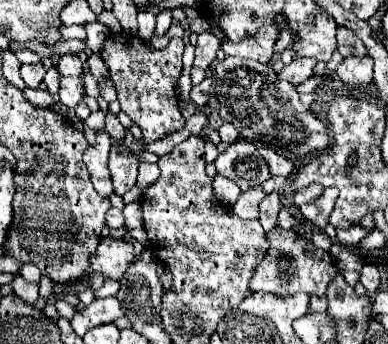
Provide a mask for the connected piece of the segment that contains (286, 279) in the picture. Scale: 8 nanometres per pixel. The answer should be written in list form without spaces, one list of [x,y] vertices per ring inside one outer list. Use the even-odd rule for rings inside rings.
[[[281,227],[269,231],[267,241],[269,241],[269,249],[263,261],[257,265],[255,275],[249,283],[251,293],[271,293],[279,297],[291,296],[299,291],[313,293],[313,295],[325,293],[329,281],[337,275],[329,251],[317,249],[311,241],[303,239],[293,229],[281,229]]]

